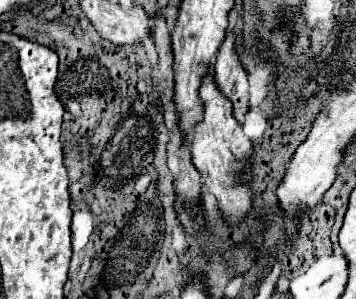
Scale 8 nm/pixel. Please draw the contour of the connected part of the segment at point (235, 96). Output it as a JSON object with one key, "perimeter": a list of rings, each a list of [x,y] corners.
{"perimeter":[[[230,31],[222,43],[222,49],[218,51],[218,61],[214,63],[214,83],[218,91],[232,101],[236,121],[244,123],[244,117],[250,109],[248,79],[234,53],[234,35]]]}

